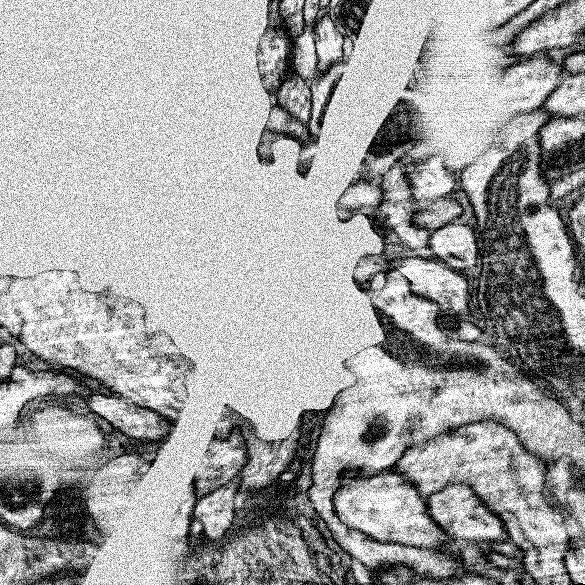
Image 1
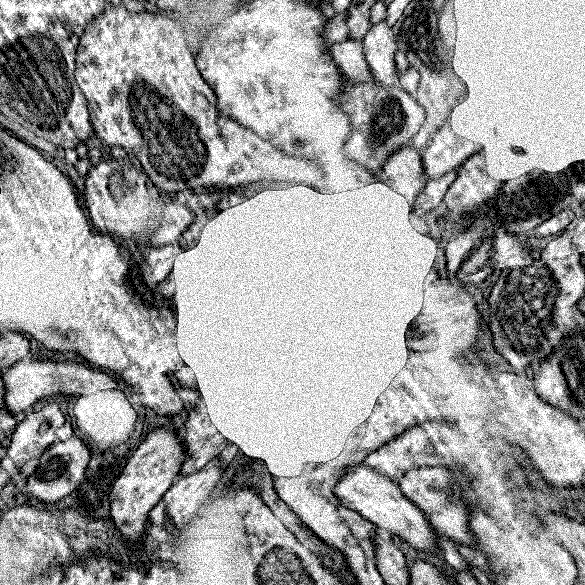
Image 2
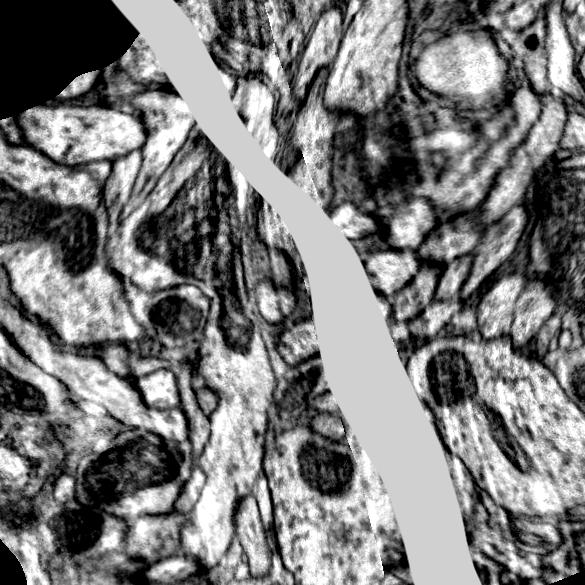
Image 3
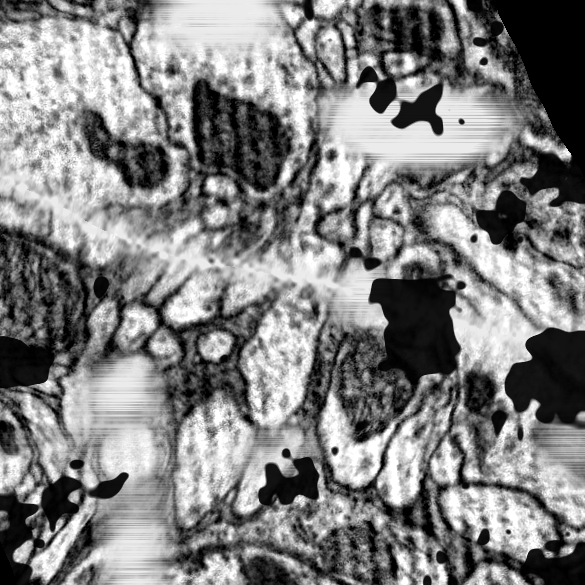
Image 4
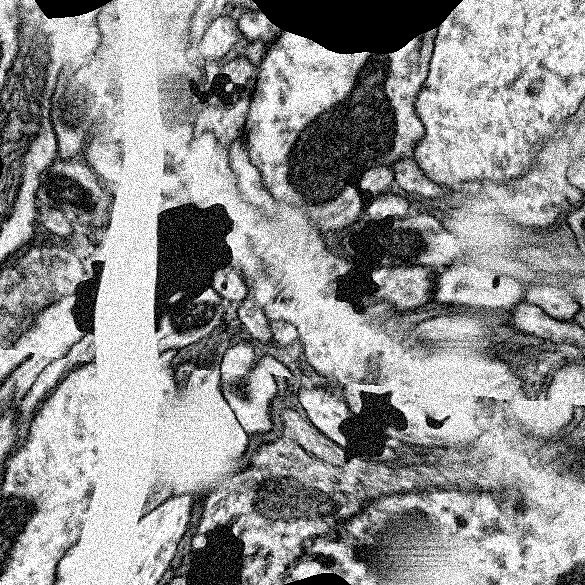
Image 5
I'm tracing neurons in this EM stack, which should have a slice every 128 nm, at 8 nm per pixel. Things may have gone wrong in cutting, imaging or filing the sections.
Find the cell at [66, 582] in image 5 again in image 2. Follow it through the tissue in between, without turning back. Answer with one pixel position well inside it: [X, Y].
[365, 491]

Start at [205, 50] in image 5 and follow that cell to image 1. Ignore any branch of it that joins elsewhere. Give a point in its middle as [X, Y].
[329, 46]

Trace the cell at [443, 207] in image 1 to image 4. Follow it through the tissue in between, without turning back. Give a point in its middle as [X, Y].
[339, 226]

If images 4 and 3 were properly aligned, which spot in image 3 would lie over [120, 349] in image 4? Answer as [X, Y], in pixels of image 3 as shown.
[506, 182]

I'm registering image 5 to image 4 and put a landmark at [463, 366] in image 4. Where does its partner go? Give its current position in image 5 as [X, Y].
[170, 388]

